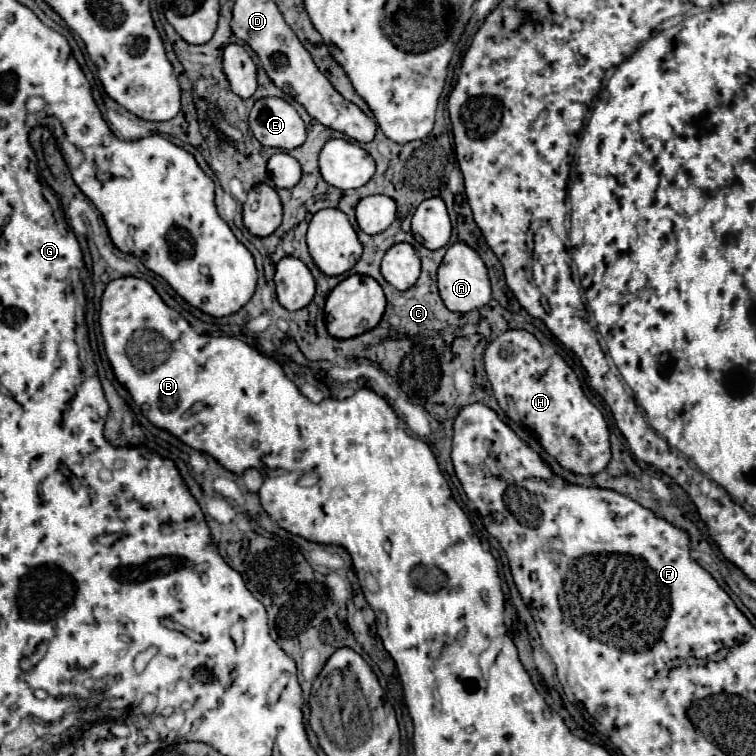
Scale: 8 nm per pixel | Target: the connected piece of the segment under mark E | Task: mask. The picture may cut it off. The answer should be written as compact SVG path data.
M261 98L249 114L253 136L263 146L293 150L307 138L305 122L283 98Z

